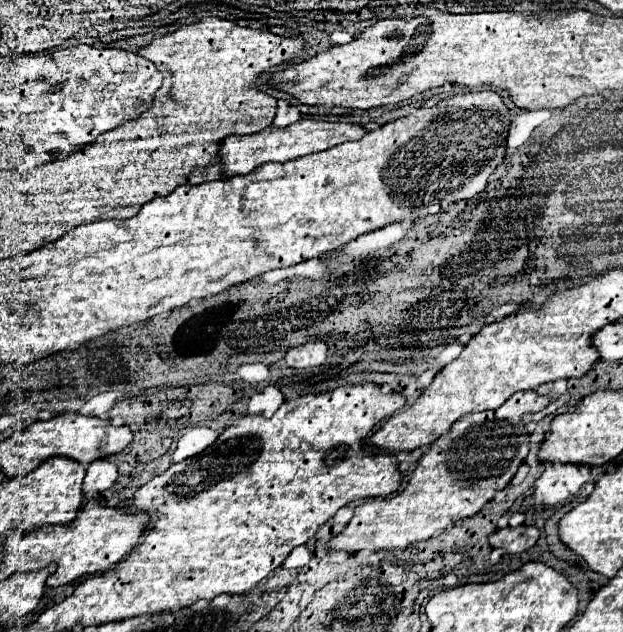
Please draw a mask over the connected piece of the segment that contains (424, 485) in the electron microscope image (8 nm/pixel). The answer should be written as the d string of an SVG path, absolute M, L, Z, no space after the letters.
M535 390L515 392L501 408L461 416L447 434L431 444L431 450L419 460L413 478L403 492L375 498L359 504L355 516L331 542L331 550L395 550L413 542L429 540L461 518L477 514L493 496L507 488L525 456L529 454L527 432L523 434L521 416L539 412L551 402Z

